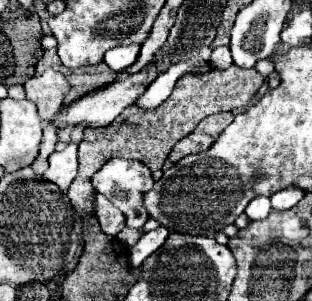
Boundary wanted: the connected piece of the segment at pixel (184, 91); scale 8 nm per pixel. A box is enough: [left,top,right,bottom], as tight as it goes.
[68,64,266,216]

